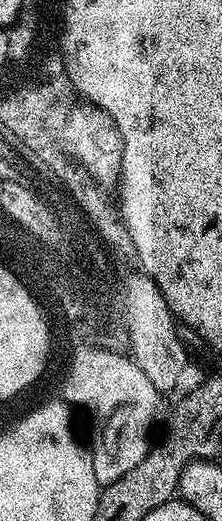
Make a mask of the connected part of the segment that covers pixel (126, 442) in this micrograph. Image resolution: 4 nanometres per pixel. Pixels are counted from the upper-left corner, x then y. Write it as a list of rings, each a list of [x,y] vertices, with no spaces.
[[[83,352],[77,355],[72,376],[68,383],[69,397],[84,401],[93,411],[96,422],[96,448],[93,450],[93,466],[97,484],[104,487],[115,483],[149,450],[149,428],[157,417],[157,404],[162,394],[143,375],[136,361],[122,361],[108,353]]]

